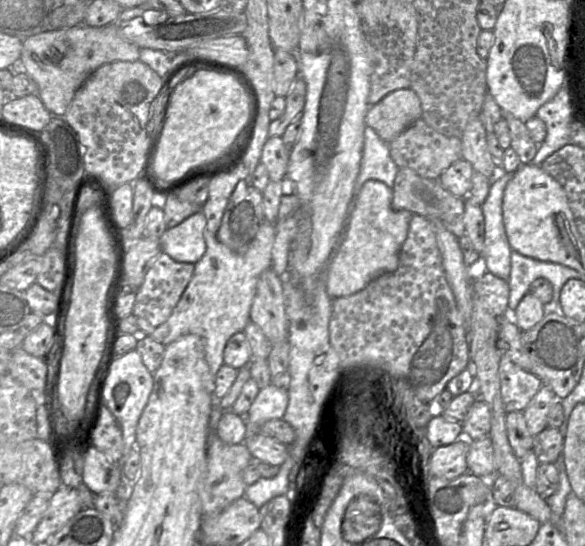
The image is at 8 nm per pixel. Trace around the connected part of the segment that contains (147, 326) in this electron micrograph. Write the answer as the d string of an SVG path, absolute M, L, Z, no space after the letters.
M164 252L158 255L136 292L132 314L137 319L140 335L150 335L169 318L193 276L194 267L192 263L176 262Z

